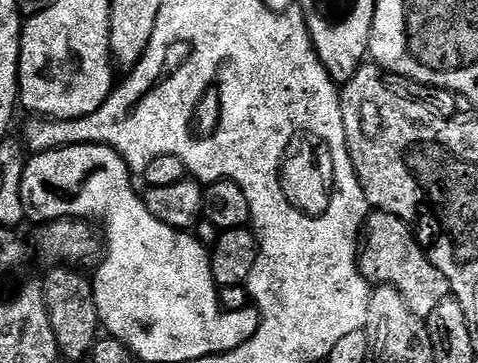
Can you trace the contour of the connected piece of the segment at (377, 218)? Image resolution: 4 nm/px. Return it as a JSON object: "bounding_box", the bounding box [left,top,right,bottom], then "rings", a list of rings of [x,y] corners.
{"bounding_box":[358,210,450,320],"rings":[[[373,210],[364,222],[358,262],[360,272],[369,284],[394,288],[419,319],[427,320],[428,315],[434,313],[444,299],[449,298],[450,288],[446,277],[428,260],[412,228],[385,211]]]}

